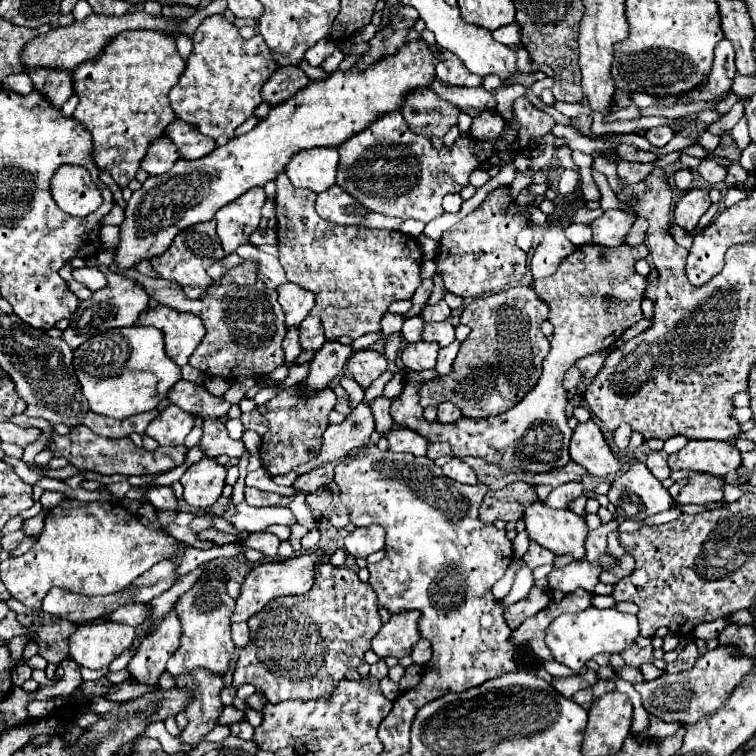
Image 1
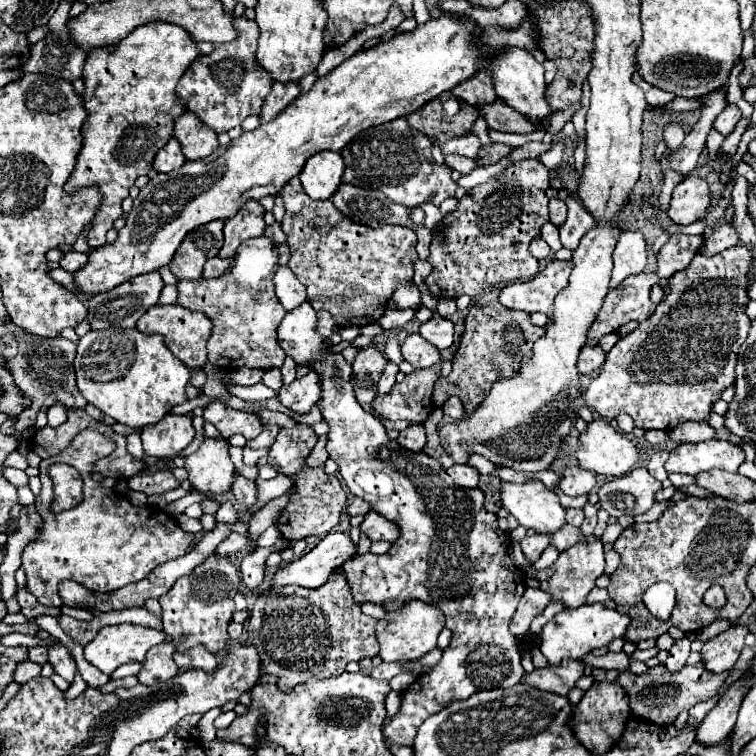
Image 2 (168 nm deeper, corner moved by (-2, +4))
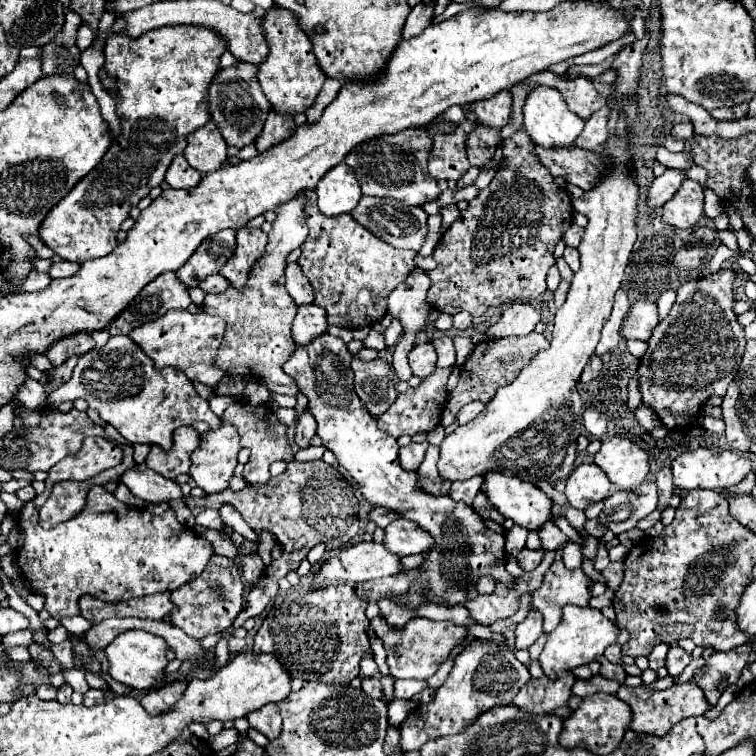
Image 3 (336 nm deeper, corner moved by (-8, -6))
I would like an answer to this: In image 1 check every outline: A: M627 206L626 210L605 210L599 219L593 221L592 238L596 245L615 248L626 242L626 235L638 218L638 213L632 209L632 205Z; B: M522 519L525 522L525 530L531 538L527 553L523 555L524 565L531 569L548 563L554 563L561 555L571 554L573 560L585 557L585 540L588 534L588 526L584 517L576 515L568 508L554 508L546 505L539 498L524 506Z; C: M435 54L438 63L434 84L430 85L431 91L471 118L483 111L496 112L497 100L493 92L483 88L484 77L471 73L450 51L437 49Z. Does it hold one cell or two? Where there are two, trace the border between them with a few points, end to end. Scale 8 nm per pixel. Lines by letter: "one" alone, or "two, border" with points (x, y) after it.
A: one
B: two, border (531, 540), (548, 548), (556, 557)
C: two, border (436, 78), (452, 87), (482, 86)

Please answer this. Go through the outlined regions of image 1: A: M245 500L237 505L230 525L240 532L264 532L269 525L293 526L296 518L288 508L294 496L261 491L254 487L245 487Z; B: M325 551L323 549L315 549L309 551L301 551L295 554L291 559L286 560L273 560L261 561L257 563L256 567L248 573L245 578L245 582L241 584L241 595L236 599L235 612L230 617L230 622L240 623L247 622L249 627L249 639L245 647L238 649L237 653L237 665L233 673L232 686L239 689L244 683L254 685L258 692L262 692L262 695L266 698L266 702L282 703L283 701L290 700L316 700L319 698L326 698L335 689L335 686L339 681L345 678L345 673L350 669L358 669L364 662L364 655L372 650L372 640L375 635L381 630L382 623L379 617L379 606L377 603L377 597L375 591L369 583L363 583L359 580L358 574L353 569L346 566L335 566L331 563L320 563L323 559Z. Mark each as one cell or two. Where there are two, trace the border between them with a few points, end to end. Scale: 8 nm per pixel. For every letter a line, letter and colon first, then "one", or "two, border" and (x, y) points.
A: two, border (244, 501), (255, 506), (287, 506)
B: two, border (318, 563), (310, 589), (300, 594), (276, 596), (259, 612), (253, 614), (245, 621)

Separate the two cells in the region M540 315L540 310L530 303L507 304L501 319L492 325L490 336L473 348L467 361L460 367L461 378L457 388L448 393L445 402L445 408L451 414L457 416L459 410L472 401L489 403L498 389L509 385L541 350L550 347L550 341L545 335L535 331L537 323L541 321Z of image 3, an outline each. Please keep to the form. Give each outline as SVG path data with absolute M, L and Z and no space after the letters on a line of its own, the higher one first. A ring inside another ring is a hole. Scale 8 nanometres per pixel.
M530 303L507 304L501 319L492 325L490 336L494 339L500 339L528 335L535 330L537 323L541 321L540 315L540 310Z
M535 330L524 336L509 336L500 339L489 336L486 341L478 343L473 348L467 361L460 367L461 378L457 388L448 393L445 408L457 416L459 410L472 401L489 403L495 397L498 389L509 385L541 350L546 350L549 347L550 341L545 335L537 333Z

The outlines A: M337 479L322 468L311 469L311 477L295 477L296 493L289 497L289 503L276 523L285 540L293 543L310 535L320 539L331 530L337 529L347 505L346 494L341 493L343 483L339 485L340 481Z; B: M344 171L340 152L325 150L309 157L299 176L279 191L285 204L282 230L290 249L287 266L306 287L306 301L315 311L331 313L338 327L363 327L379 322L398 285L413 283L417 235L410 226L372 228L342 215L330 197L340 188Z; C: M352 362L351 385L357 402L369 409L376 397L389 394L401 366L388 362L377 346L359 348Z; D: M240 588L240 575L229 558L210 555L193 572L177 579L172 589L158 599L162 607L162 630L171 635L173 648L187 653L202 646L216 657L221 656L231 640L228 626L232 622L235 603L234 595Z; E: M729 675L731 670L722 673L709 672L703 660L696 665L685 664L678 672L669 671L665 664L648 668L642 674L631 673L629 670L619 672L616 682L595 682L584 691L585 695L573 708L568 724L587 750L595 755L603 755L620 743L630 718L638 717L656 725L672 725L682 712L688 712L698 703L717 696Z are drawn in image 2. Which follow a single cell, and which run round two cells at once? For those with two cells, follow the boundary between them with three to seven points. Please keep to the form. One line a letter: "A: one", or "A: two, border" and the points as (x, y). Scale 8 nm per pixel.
A: one
B: two, border (298, 176), (301, 187), (311, 199), (329, 200)
C: two, border (388, 362), (378, 378), (376, 396)
D: one
E: two, border (616, 681), (628, 696), (629, 708), (633, 716)

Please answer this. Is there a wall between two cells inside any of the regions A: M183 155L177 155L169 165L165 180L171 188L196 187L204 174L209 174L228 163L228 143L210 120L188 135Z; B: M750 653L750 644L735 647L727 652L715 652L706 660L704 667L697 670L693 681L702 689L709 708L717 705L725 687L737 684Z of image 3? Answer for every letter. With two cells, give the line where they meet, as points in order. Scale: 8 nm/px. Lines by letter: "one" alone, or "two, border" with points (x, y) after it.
A: two, border (184, 154), (184, 158), (202, 175)
B: one

